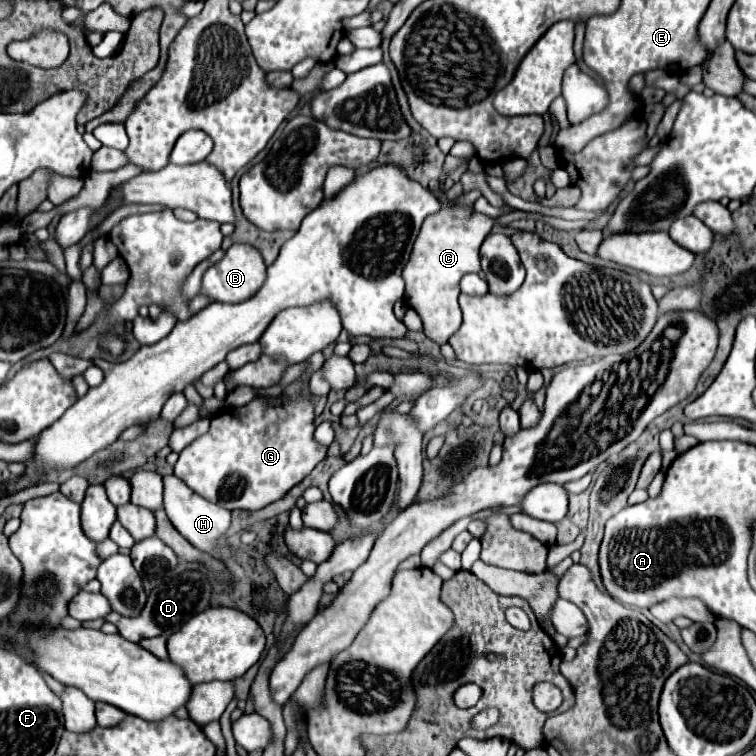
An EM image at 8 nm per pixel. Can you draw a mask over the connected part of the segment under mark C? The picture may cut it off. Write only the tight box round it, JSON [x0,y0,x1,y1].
[403,202,576,344]

